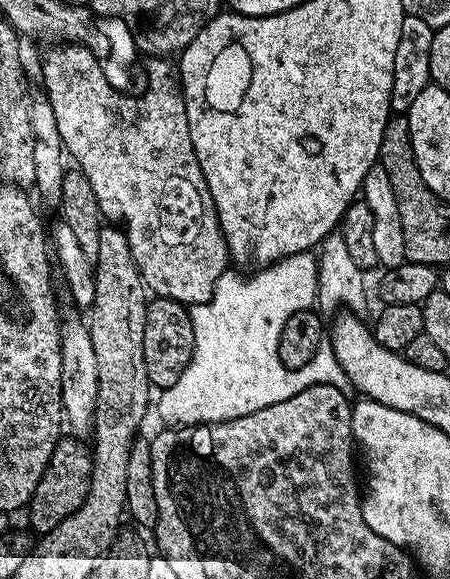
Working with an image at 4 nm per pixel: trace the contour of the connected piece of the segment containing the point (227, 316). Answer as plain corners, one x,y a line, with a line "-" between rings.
336,231
330,234
319,247
319,265
315,262
315,253
294,253
283,257
252,277
242,277
240,270
229,267
217,279
217,287
213,287
213,295
205,303
190,306
191,322
195,328
195,346
189,367
177,379
172,389
164,389
158,394
159,417
167,427
194,427
210,425
217,421
231,421
234,417
244,417
253,411
261,411
261,407
269,407
273,403
281,403
285,399
293,399
301,391
311,386
327,385
337,387
343,392
350,390
351,384
344,369
337,363
336,353
332,350
330,338
325,337
317,347
317,354
305,367
287,369
279,358
279,340
285,323
297,311
309,309
315,305
320,317
334,318
341,305
350,314
363,319
369,311
367,291
365,289
364,270
350,258
348,244
343,234

